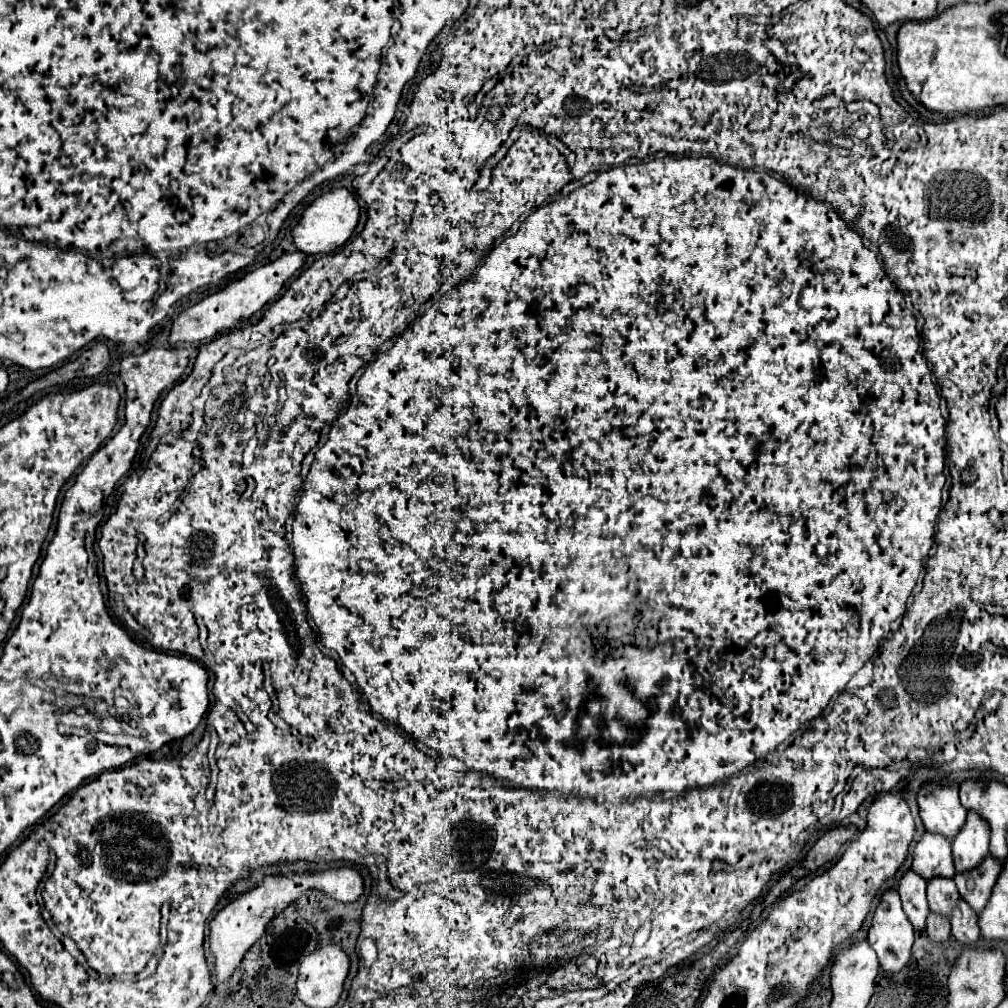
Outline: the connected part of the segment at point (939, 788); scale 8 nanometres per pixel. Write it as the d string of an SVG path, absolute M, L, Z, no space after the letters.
M924 785L918 793L920 817L928 833L940 833L954 841L956 833L966 821L964 807L958 799L956 785Z

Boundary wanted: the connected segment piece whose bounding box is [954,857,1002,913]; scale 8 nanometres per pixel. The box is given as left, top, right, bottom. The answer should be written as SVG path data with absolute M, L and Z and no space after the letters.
M992 857L984 859L984 865L976 869L976 873L968 873L968 877L960 877L960 873L954 877L956 887L964 901L972 907L974 913L982 913L982 909L988 905L988 899L992 895L992 889L1000 875L1000 865L992 861Z

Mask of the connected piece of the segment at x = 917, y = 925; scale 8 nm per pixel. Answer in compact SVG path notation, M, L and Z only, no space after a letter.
M908 871L900 881L898 893L908 921L918 933L922 933L926 929L926 919L930 913L928 901L926 901L926 881L922 877L916 877L916 873Z

